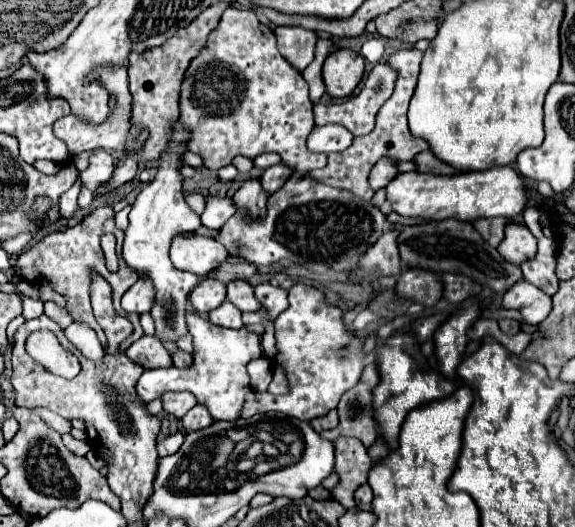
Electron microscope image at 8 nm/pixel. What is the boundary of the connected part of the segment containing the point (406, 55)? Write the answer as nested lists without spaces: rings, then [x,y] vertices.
[[[404,48],[396,54],[392,54],[388,58],[388,64],[392,68],[398,70],[398,80],[396,80],[396,90],[392,94],[392,98],[380,108],[378,112],[378,120],[376,120],[376,128],[366,134],[366,136],[358,136],[354,138],[352,146],[344,152],[336,152],[336,154],[328,154],[328,164],[322,170],[312,170],[312,178],[334,186],[334,188],[342,188],[342,190],[350,190],[354,192],[358,198],[362,198],[364,202],[370,202],[370,198],[374,196],[374,190],[368,184],[368,174],[372,170],[372,166],[382,158],[382,156],[390,156],[396,160],[412,160],[414,154],[420,154],[424,150],[428,150],[428,142],[424,142],[424,138],[416,138],[412,136],[412,132],[408,130],[408,102],[414,94],[416,88],[416,78],[420,74],[418,66],[422,62],[422,52],[416,48]]]

